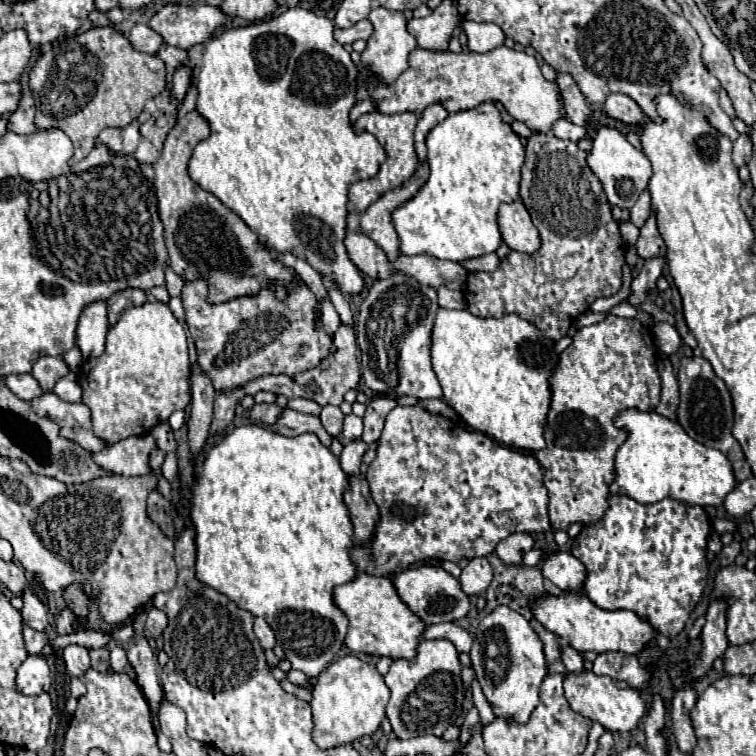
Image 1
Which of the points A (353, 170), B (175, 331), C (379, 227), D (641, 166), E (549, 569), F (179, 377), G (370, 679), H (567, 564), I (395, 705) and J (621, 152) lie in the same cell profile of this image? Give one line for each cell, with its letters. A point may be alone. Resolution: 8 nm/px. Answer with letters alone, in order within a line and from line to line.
A
B F
C
D J
E H
G
I

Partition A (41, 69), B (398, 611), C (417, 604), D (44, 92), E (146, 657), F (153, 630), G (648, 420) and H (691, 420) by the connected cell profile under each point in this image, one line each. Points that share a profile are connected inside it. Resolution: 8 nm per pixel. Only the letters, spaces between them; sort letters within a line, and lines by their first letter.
A D
B
C
E
F
G
H

